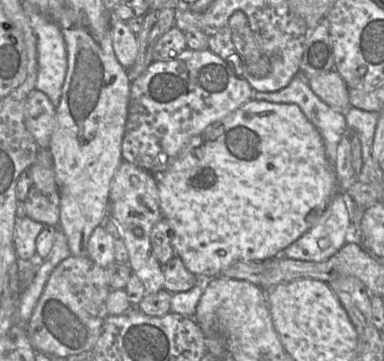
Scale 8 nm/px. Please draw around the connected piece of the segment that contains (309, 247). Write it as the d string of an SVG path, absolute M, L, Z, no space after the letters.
M337 191L317 223L286 247L281 256L323 262L346 243L348 227L349 213L344 201L344 192Z

